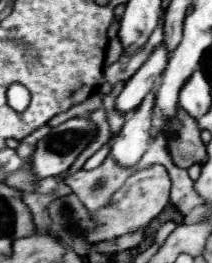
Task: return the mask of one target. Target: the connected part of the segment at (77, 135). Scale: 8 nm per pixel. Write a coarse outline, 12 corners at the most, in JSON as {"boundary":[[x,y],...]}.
{"boundary":[[91,118],[51,130],[33,154],[37,178],[61,176],[95,140]]}

